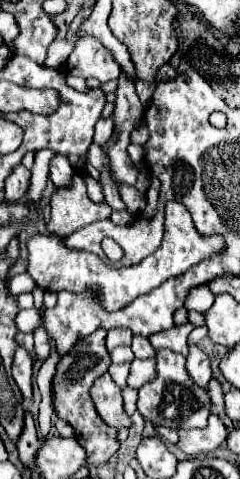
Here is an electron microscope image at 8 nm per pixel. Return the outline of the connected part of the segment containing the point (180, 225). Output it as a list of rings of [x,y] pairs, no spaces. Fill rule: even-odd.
[[[167,201],[163,243],[153,255],[143,259],[139,265],[113,269],[113,267],[105,265],[95,253],[67,249],[61,243],[61,237],[55,237],[55,235],[33,235],[27,243],[27,249],[29,249],[27,273],[37,281],[39,287],[43,287],[45,291],[53,291],[53,293],[65,289],[75,295],[91,291],[91,293],[95,293],[99,305],[105,311],[119,311],[121,307],[125,307],[139,295],[147,293],[149,289],[159,287],[169,277],[177,277],[177,275],[185,273],[189,267],[203,261],[205,257],[209,257],[213,251],[213,245],[209,239],[205,239],[197,233],[191,213],[185,209],[185,205],[181,205],[177,201]]]

